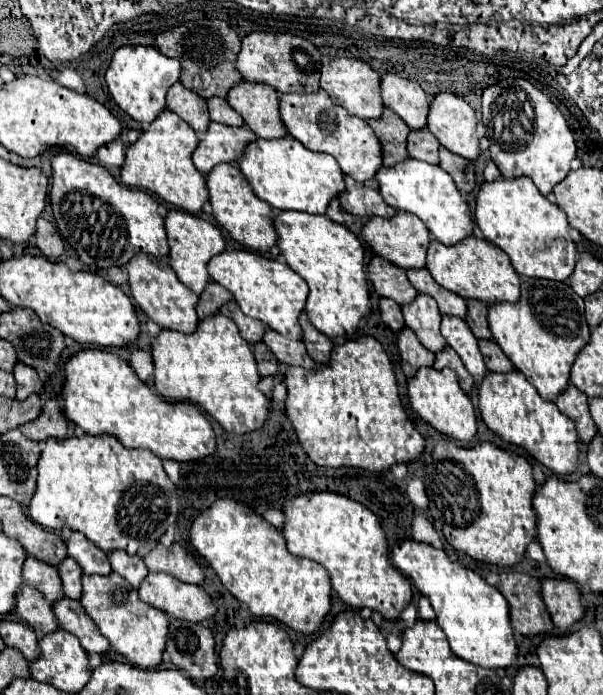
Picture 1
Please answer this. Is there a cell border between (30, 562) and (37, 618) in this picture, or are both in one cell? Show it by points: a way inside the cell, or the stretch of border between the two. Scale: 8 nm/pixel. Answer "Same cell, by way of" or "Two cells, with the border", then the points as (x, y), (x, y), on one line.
Two cells, with the border (24, 584), (32, 585), (33, 587), (35, 587), (37, 591), (40, 591), (43, 594), (43, 597), (45, 597), (47, 601), (50, 601), (53, 604)

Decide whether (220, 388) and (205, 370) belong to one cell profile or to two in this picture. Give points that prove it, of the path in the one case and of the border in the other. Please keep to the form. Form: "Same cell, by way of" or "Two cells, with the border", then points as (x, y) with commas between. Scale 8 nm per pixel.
Same cell, by way of (215, 377)

